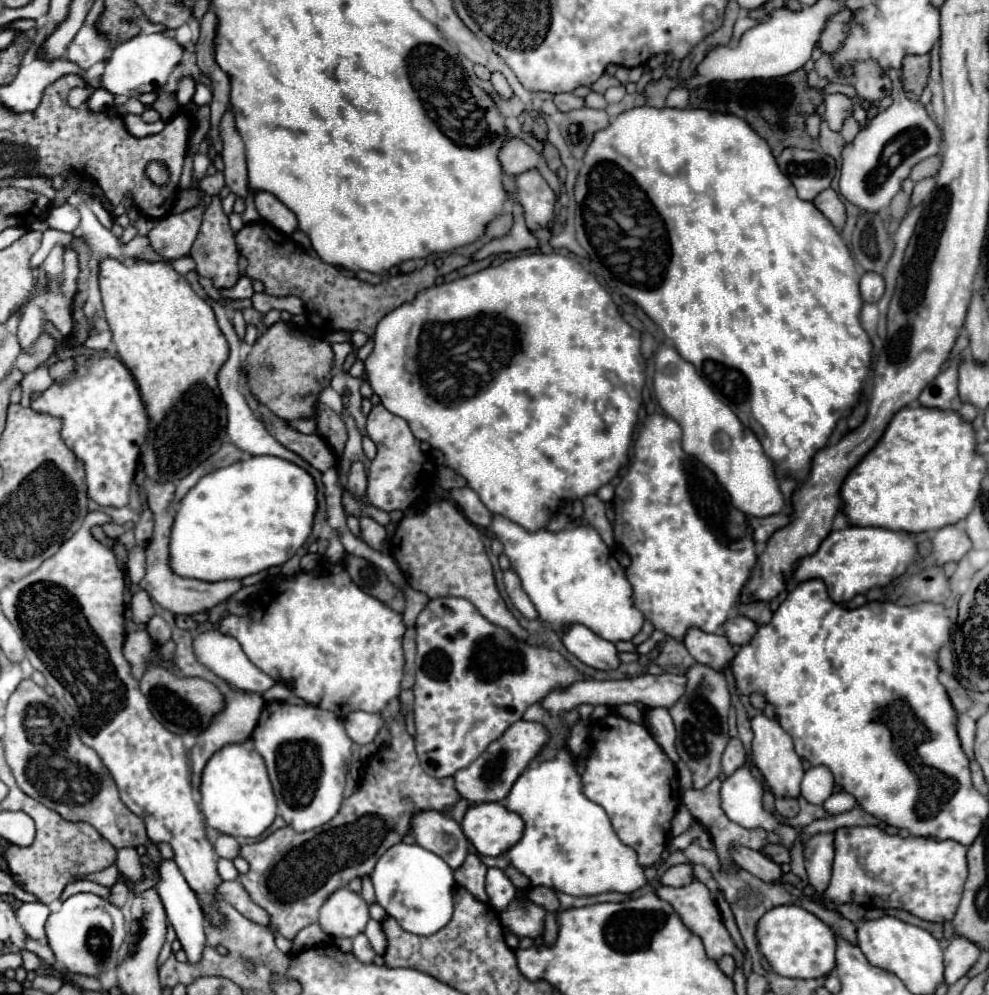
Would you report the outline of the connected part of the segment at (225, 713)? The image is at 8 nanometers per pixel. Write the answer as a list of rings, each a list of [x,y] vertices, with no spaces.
[[[232,690],[228,694],[224,694],[224,708],[212,716],[208,728],[204,732],[200,732],[196,736],[196,746],[190,750],[190,756],[192,756],[192,772],[194,772],[194,786],[200,784],[200,774],[202,774],[202,768],[206,766],[208,758],[220,750],[222,746],[226,744],[242,744],[250,738],[256,722],[258,722],[258,716],[262,712],[262,706],[264,706],[264,700],[260,694],[246,694],[246,692],[238,692],[238,690]]]

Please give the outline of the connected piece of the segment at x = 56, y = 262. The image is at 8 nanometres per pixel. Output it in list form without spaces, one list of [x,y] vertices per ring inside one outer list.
[[[54,246],[54,250],[52,250],[52,252],[48,254],[48,258],[44,260],[42,268],[44,268],[44,272],[46,272],[50,278],[60,278],[62,268],[64,268],[64,264],[62,264],[62,254],[64,254],[64,248],[62,248],[62,246]]]

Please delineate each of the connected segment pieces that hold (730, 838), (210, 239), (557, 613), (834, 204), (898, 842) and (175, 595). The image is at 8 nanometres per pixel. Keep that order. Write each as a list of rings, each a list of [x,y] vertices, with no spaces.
[[[714,778],[704,790],[682,790],[682,802],[688,806],[690,814],[710,832],[716,852],[724,862],[732,862],[728,854],[730,842],[748,846],[752,850],[760,850],[766,844],[766,832],[764,830],[746,830],[732,822],[724,810],[720,808],[720,778]]]
[[[212,200],[212,204],[206,210],[202,228],[198,238],[194,240],[194,246],[190,250],[190,256],[194,258],[200,276],[212,278],[214,280],[214,288],[232,288],[238,278],[240,278],[240,270],[238,270],[238,248],[236,248],[236,240],[232,234],[232,228],[228,224],[228,216],[222,212],[222,204],[220,200]]]
[[[494,516],[490,528],[504,544],[504,552],[510,558],[512,570],[516,570],[516,574],[520,576],[526,594],[530,596],[530,600],[534,602],[534,606],[538,610],[538,618],[548,628],[552,628],[554,632],[560,632],[566,624],[578,622],[578,624],[588,626],[594,634],[598,634],[600,638],[610,640],[610,642],[632,640],[640,632],[640,628],[644,624],[644,614],[640,614],[640,610],[636,610],[636,606],[634,606],[632,586],[626,578],[626,572],[592,526],[566,528],[556,534],[548,532],[548,530],[526,532],[522,526],[510,522],[508,518]]]
[[[832,188],[822,190],[812,202],[836,226],[836,230],[842,230],[844,220],[846,220],[846,210],[844,210],[842,200],[838,198],[838,194]]]
[[[856,826],[856,828],[838,828],[834,832],[834,868],[832,880],[828,890],[824,892],[826,898],[834,900],[836,904],[856,902],[864,906],[876,908],[902,908],[910,914],[930,920],[930,922],[946,922],[954,916],[956,906],[962,896],[964,878],[968,876],[966,870],[966,846],[954,840],[932,840],[932,838],[900,838],[890,836],[876,826]]]
[[[164,482],[164,484],[154,484],[148,492],[148,506],[154,512],[154,534],[146,546],[146,576],[142,580],[142,588],[166,610],[174,612],[174,614],[196,614],[202,612],[206,608],[216,606],[218,602],[226,600],[228,596],[232,596],[236,590],[240,590],[240,580],[224,580],[224,582],[214,582],[214,584],[206,584],[206,582],[198,582],[198,580],[186,580],[176,576],[170,566],[168,566],[168,542],[170,542],[170,528],[172,528],[172,514],[168,512],[168,504],[174,496],[174,484]]]

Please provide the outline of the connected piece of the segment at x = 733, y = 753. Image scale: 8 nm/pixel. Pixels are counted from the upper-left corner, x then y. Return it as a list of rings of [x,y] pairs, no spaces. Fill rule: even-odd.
[[[730,738],[728,746],[722,754],[722,770],[724,774],[732,774],[736,768],[740,768],[746,762],[746,750],[738,738]]]

